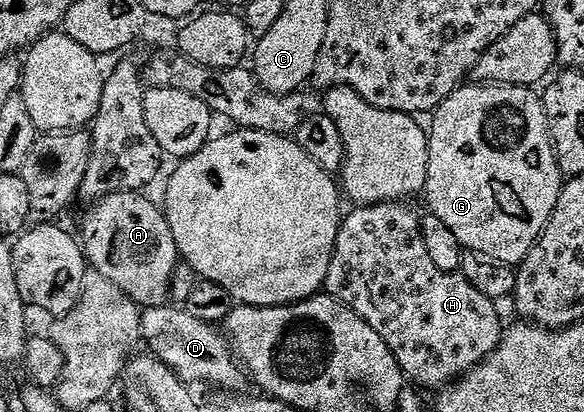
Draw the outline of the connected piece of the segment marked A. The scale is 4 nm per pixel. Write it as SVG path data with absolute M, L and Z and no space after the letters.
M114 192L104 200L96 201L93 213L81 224L80 239L86 261L91 265L92 271L98 276L107 278L123 294L127 294L142 309L163 308L170 303L169 283L173 272L179 263L175 234L171 234L171 226L167 222L164 211L157 208L141 192Z

